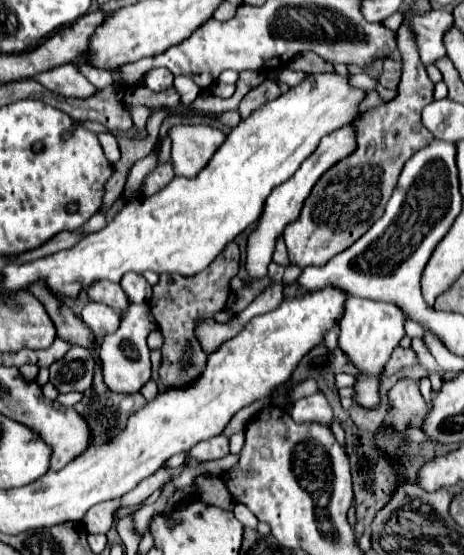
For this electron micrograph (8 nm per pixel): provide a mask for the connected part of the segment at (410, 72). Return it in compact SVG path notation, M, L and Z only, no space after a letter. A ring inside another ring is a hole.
M402 25L396 37L398 49L402 53L402 79L398 85L396 99L376 109L370 109L356 119L356 151L320 177L310 197L306 199L300 217L290 223L282 233L288 247L290 263L302 269L308 265L328 263L334 255L348 249L352 241L360 239L374 225L374 221L382 217L404 163L418 149L426 147L434 139L432 133L428 133L428 129L424 129L420 121L422 109L434 99L434 83L430 81L420 61L418 47L412 39L412 31L408 29L408 25Z

